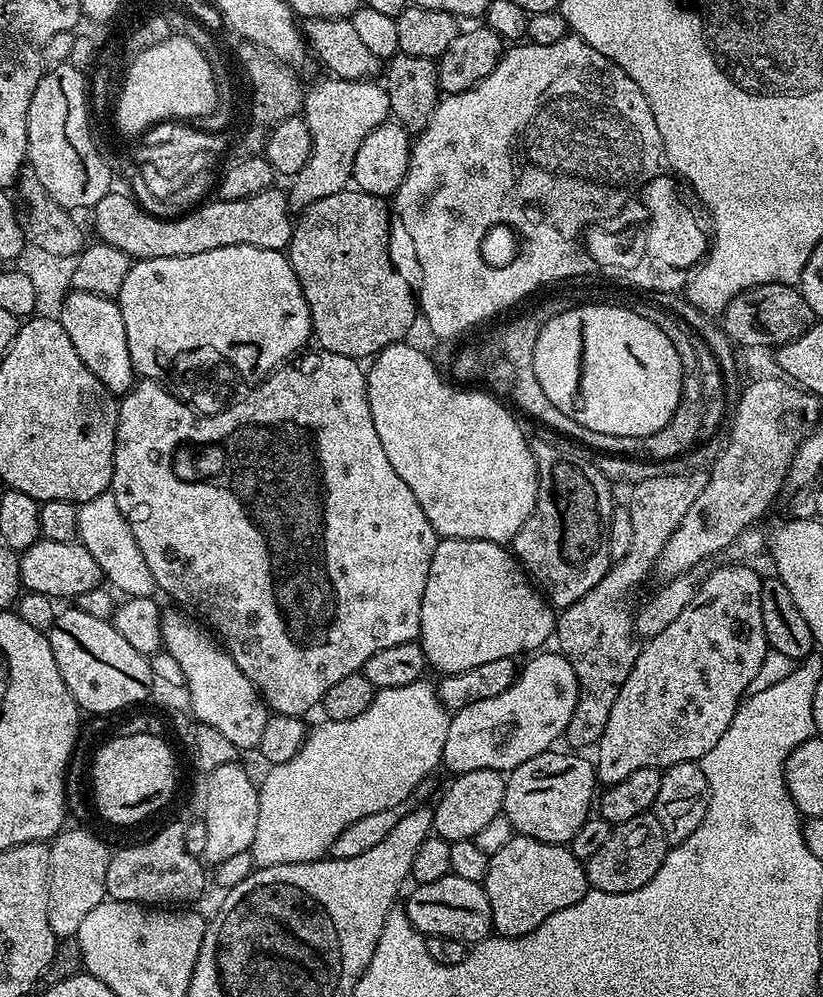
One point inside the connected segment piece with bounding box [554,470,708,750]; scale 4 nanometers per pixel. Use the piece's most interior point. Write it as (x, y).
(596, 634)

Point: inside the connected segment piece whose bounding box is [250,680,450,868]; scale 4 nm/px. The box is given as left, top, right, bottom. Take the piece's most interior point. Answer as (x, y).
(346, 769)

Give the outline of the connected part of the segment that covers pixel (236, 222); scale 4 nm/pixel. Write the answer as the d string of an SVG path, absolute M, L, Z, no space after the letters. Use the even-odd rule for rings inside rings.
M279 187L267 188L245 200L213 199L213 204L204 204L177 220L163 220L143 212L141 205L131 195L123 196L119 190L109 192L94 209L96 232L103 243L118 246L136 260L150 258L174 258L202 254L206 250L218 250L222 246L258 246L275 252L287 249L292 241L293 217L288 217L290 200L279 192Z

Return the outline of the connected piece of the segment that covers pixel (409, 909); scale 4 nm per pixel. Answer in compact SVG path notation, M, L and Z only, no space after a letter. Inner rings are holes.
M449 874L438 878L438 882L416 884L413 889L408 901L402 904L402 910L424 937L454 938L465 946L471 946L481 944L493 935L490 898L486 898L483 884Z

